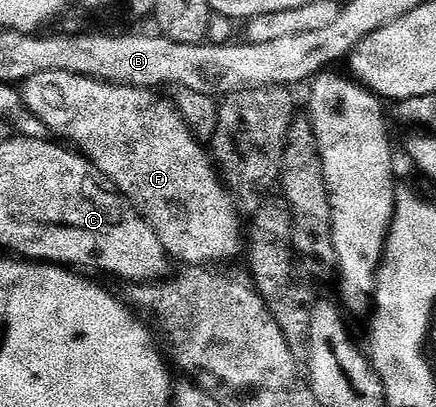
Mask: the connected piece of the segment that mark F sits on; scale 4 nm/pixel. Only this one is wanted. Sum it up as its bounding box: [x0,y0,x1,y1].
[21,72,245,268]

